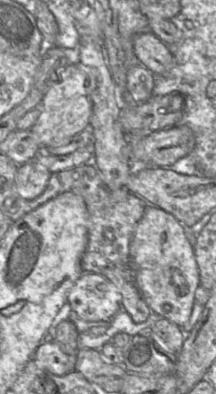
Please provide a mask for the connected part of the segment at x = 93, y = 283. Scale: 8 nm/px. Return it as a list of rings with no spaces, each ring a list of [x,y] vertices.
[[[83,272],[67,294],[67,309],[88,321],[107,321],[121,310],[121,295],[105,276]]]

